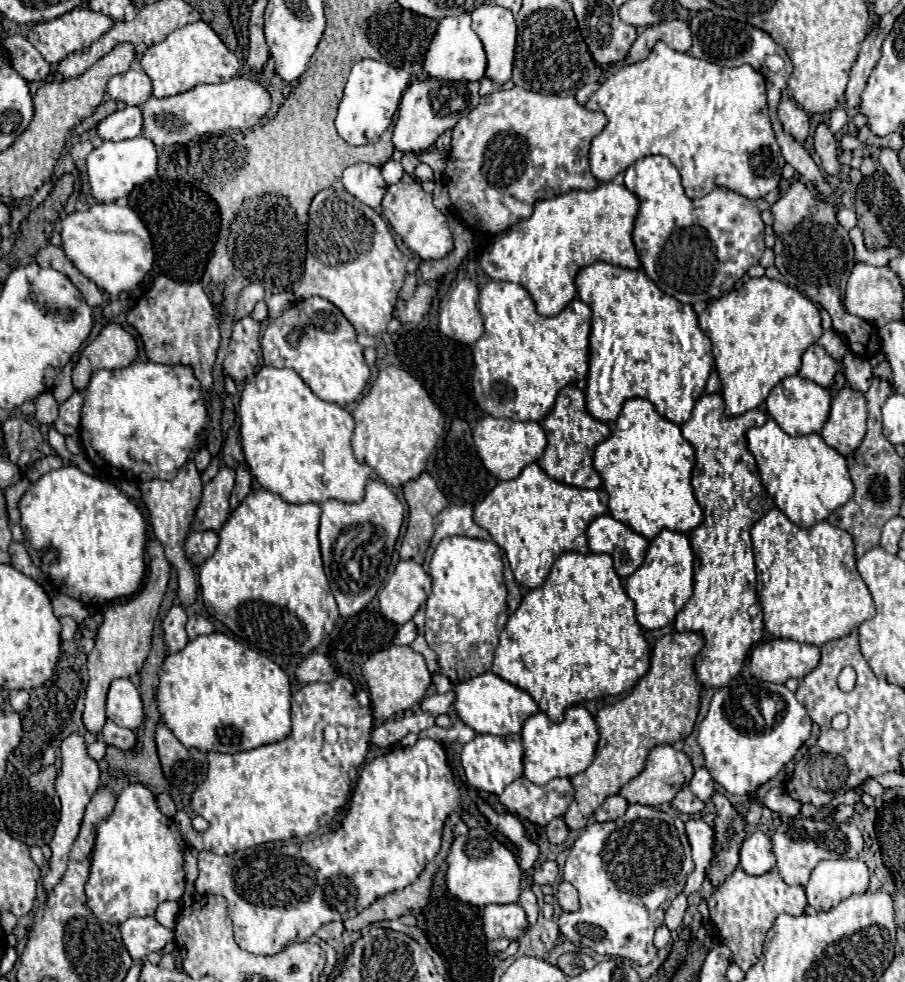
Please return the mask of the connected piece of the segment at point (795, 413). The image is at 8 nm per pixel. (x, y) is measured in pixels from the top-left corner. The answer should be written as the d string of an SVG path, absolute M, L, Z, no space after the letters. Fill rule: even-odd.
M798 375L794 377L786 377L782 379L770 391L770 395L766 397L766 409L770 413L770 417L780 425L782 431L786 431L788 435L808 435L808 433L820 433L822 425L828 419L830 413L830 393L828 389L816 385L814 381L802 379Z

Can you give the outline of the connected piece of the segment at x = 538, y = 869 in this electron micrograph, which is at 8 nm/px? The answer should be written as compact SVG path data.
M544 861L532 869L532 883L534 885L552 885L558 879L558 865L554 861Z

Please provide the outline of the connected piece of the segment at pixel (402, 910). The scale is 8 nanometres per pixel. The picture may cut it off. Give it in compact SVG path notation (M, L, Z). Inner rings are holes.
M444 827L444 833L442 833L442 849L436 855L436 859L426 865L426 869L420 873L420 877L414 883L410 883L408 887L404 887L404 889L392 891L386 897L376 899L370 907L366 907L354 919L346 919L344 921L346 931L350 931L350 933L352 931L360 931L360 929L364 929L370 923L384 921L384 919L398 919L400 915L406 915L406 913L410 913L414 909L424 907L428 903L428 897L430 897L432 877L434 877L438 865L446 859L446 851L448 851L448 847L452 843L452 837L454 837L452 835L452 829L450 827Z

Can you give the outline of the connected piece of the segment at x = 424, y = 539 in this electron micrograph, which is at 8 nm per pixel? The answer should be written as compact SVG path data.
M422 472L416 481L404 485L404 499L408 503L408 527L400 545L400 559L412 559L422 563L430 547L430 535L434 535L434 517L446 507L446 497L438 489L436 481Z

